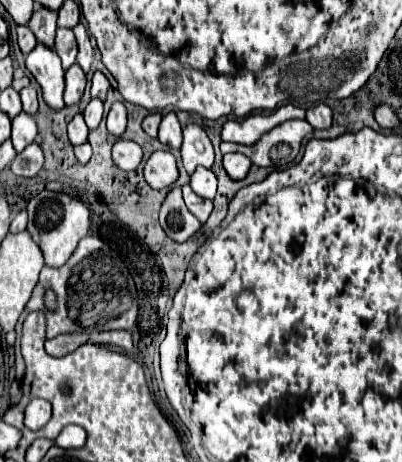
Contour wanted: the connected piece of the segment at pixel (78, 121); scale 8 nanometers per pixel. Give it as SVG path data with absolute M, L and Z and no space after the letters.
M77 113L69 123L69 141L71 141L71 145L85 143L87 141L87 133L89 133L89 129L85 125L85 119L83 119L81 113Z

